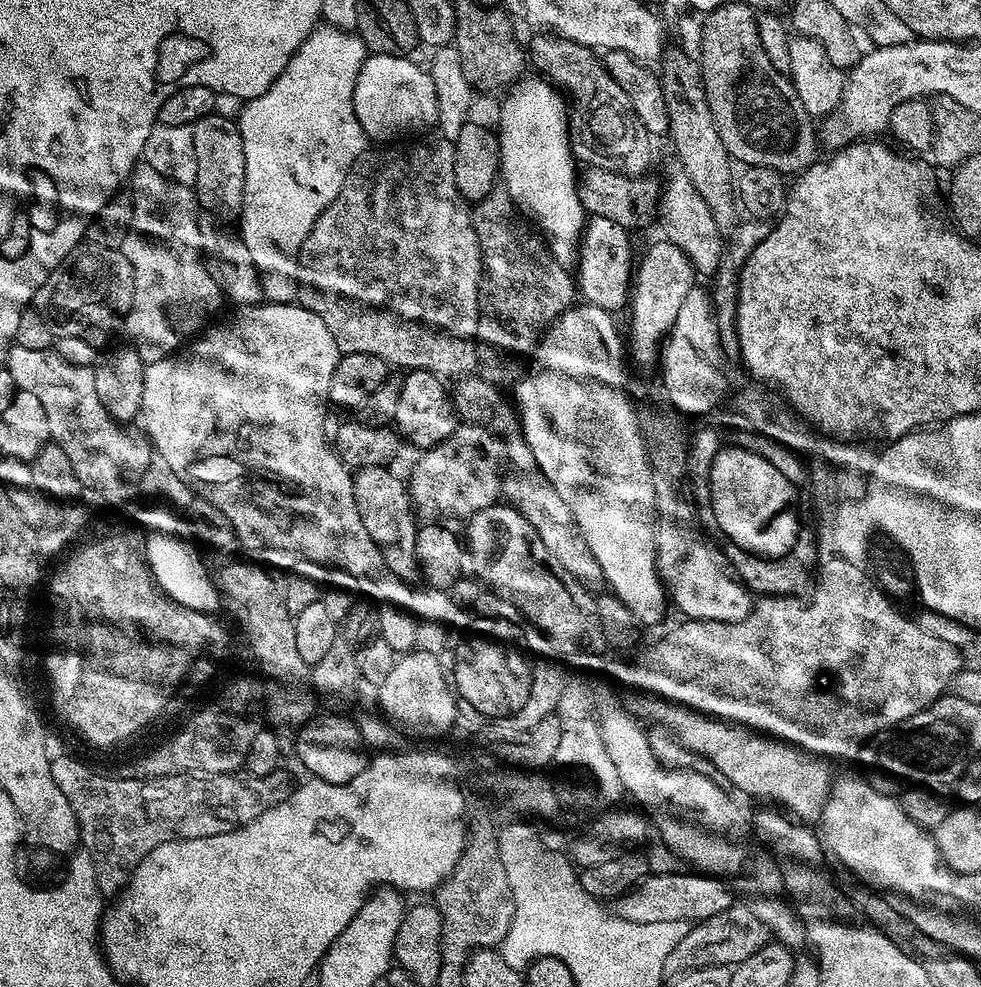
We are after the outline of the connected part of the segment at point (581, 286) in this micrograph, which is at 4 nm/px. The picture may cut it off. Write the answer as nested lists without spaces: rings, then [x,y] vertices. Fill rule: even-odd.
[[[593,216],[584,225],[578,249],[578,267],[574,279],[579,295],[587,303],[613,314],[619,308],[629,307],[630,293],[634,281],[634,258],[632,262],[632,240],[629,229],[607,218]]]

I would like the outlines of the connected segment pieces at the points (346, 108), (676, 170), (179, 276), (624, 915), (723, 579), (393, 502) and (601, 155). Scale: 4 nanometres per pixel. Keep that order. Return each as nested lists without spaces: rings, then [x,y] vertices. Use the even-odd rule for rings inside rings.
[[[330,23],[317,26],[302,42],[302,46],[298,46],[298,50],[290,58],[290,62],[286,62],[286,70],[282,70],[282,74],[278,74],[278,78],[270,86],[270,90],[266,90],[266,94],[262,94],[257,100],[247,101],[241,107],[244,109],[241,110],[240,116],[238,115],[238,123],[242,134],[242,154],[246,154],[246,186],[242,198],[242,210],[238,217],[238,223],[240,223],[238,235],[243,240],[246,250],[250,250],[250,258],[254,258],[254,266],[260,271],[260,284],[264,287],[265,297],[273,304],[290,304],[297,299],[296,271],[300,269],[302,242],[306,242],[306,234],[310,234],[310,230],[314,226],[314,222],[318,222],[322,210],[326,210],[326,206],[330,206],[330,202],[334,202],[334,198],[338,198],[338,190],[342,190],[342,186],[347,182],[354,162],[366,150],[366,137],[354,114],[354,86],[369,55],[369,51],[355,31],[345,30]]]
[[[672,158],[664,172],[666,178],[661,189],[658,214],[666,228],[665,239],[674,243],[688,256],[694,266],[694,271],[701,277],[713,277],[719,270],[720,257],[723,253],[724,238],[714,224],[712,212],[700,198],[696,188],[687,177],[682,164]]]
[[[141,163],[130,177],[130,195],[134,218],[122,251],[134,270],[136,289],[123,331],[128,332],[131,347],[149,365],[173,355],[181,345],[191,341],[219,310],[222,293],[218,282],[210,278],[200,250],[201,217],[196,216],[195,191]]]
[[[673,870],[645,876],[639,886],[615,901],[615,915],[626,922],[686,922],[691,926],[732,907],[733,889],[721,877],[688,872]]]
[[[694,546],[688,551],[687,558],[680,563],[680,570],[674,578],[676,583],[676,600],[674,596],[674,604],[680,607],[680,616],[689,620],[709,620],[710,622],[742,622],[742,618],[746,618],[746,614],[750,614],[754,603],[754,596],[751,591],[723,563],[712,557],[712,552],[708,548],[700,548]]]
[[[370,466],[359,469],[352,477],[354,486],[354,502],[358,502],[358,514],[362,514],[362,526],[366,526],[370,538],[374,538],[374,546],[382,550],[382,558],[386,558],[386,566],[390,566],[392,575],[405,582],[415,581],[415,576],[421,575],[420,563],[416,557],[416,529],[418,513],[412,502],[412,493],[408,491],[407,483],[392,473],[391,467]]]
[[[536,34],[532,41],[527,41],[526,48],[530,60],[536,63],[537,73],[551,80],[557,88],[566,93],[570,101],[570,135],[572,137],[572,154],[581,165],[600,167],[624,176],[643,176],[652,164],[652,144],[648,141],[649,129],[640,119],[632,99],[614,82],[606,70],[603,59],[593,49],[580,45],[576,41],[561,39],[555,34]]]

